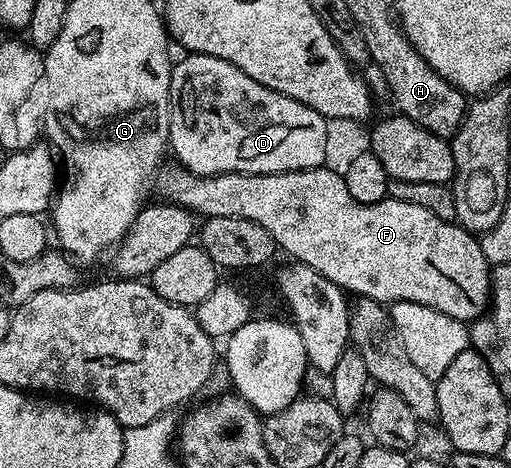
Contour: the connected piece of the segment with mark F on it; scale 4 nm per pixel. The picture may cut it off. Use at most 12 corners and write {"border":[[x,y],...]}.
{"border":[[326,165],[167,166],[163,200],[264,225],[351,296],[465,324],[492,265],[457,222]]}

